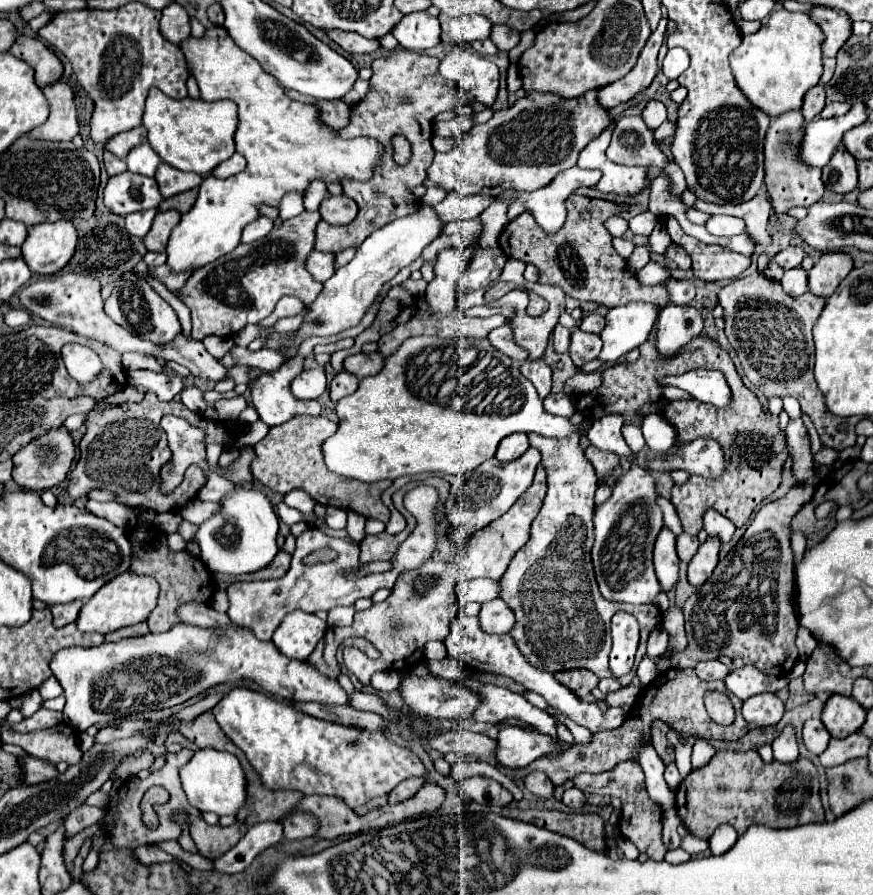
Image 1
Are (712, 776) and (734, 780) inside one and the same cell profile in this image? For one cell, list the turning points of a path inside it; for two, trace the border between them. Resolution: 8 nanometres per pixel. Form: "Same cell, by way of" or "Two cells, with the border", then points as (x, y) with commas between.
Same cell, by way of (723, 780)

